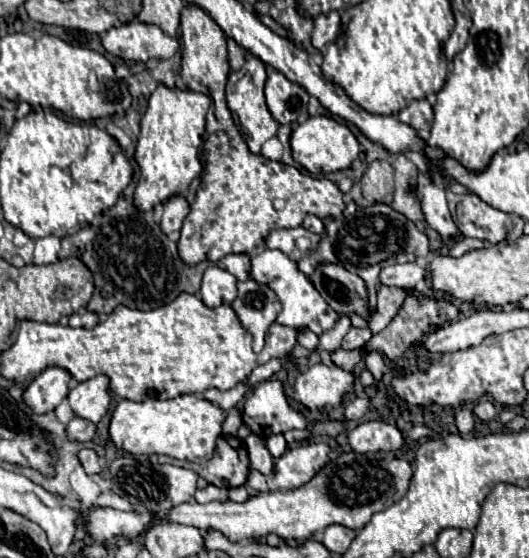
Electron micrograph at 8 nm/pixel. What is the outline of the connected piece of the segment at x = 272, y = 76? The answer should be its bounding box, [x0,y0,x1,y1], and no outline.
[265,69,309,123]

